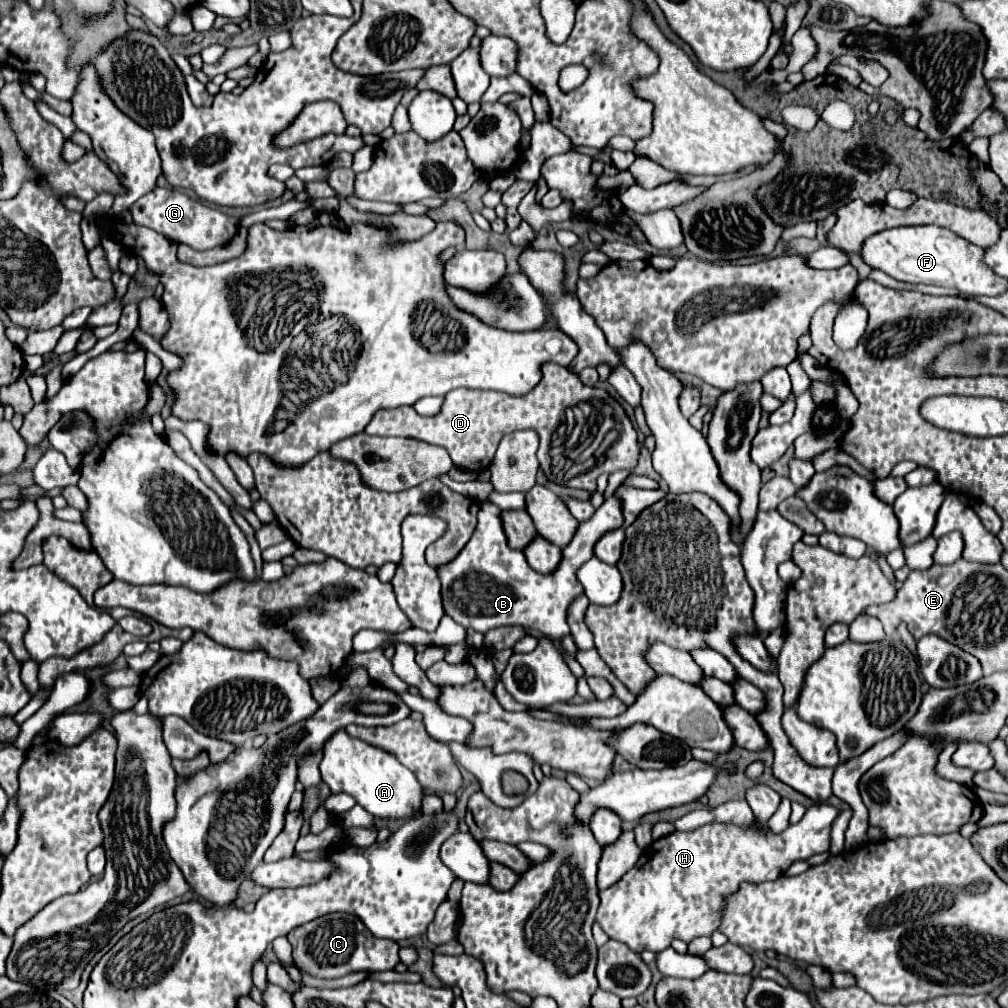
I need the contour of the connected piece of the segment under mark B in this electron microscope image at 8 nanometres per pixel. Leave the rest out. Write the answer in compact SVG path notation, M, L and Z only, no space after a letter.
M612 493L602 507L596 509L590 521L580 523L574 539L562 551L564 561L560 561L560 569L552 575L534 571L526 563L526 557L522 557L522 551L514 551L506 545L506 533L500 515L502 509L498 505L492 505L490 501L482 503L478 511L478 525L470 541L452 561L436 567L442 581L444 611L462 627L478 633L486 633L504 625L522 625L560 639L564 633L570 633L568 607L576 597L584 595L584 589L576 579L576 571L592 557L594 545L602 535L624 525L622 499Z

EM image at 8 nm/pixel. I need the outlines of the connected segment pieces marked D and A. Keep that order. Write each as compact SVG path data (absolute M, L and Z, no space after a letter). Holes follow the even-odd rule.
M548 363L542 373L544 377L536 389L520 397L496 391L456 389L444 397L444 405L434 417L422 417L408 405L380 409L364 431L372 435L398 435L442 445L448 449L456 467L480 471L490 465L502 435L516 429L534 429L540 437L538 463L548 481L572 489L586 489L590 495L596 491L596 479L600 473L634 469L640 457L640 443L624 407L606 389L584 385L568 367ZM594 439L596 453L590 453Z
M346 731L334 733L324 743L324 757L320 763L322 779L328 783L332 793L348 793L364 807L370 815L382 821L410 819L420 813L424 787L412 771L408 771L398 759L380 747L368 745L360 739L350 737Z

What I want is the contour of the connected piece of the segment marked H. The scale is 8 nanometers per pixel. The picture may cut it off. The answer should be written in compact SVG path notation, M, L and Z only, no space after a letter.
M814 803L812 807L808 807L804 817L796 825L788 825L788 829L778 835L766 829L756 831L756 829L736 827L730 823L728 825L708 823L690 833L674 831L672 835L662 837L660 841L648 845L642 851L638 863L618 883L600 891L600 907L596 913L596 921L610 939L628 945L634 953L640 953L644 949L658 953L662 949L668 949L672 939L682 939L688 943L694 937L712 935L718 929L718 913L722 909L722 899L728 893L734 893L740 881L752 881L752 883L774 881L794 861L808 859L810 855L828 851L830 829L838 815L840 811L830 803Z

